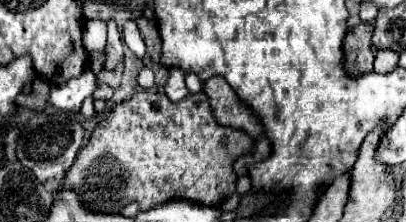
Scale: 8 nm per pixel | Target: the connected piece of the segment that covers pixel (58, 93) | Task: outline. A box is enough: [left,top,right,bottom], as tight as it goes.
[50,70,98,112]

